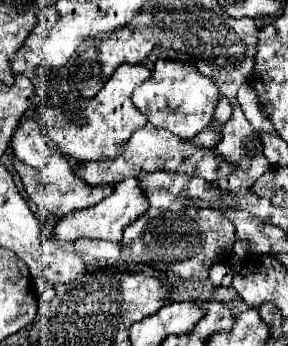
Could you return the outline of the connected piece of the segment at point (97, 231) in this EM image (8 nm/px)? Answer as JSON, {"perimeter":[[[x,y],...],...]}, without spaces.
{"perimeter":[[[124,179],[114,187],[114,193],[106,199],[102,199],[98,205],[72,211],[64,215],[58,225],[54,227],[54,235],[64,239],[64,241],[74,241],[78,237],[90,237],[90,239],[106,239],[106,241],[120,241],[122,233],[128,225],[132,225],[144,211],[148,211],[148,197],[146,193],[138,187],[136,179]]]}

